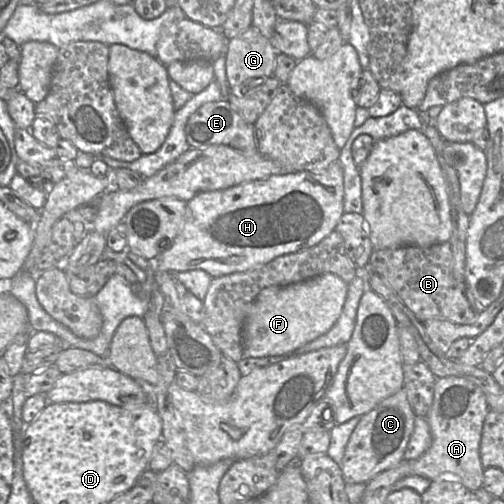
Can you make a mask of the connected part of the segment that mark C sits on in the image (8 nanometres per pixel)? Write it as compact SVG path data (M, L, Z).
M402 388L363 415L352 432L340 468L345 483L367 484L379 473L398 465L414 430L416 414Z

